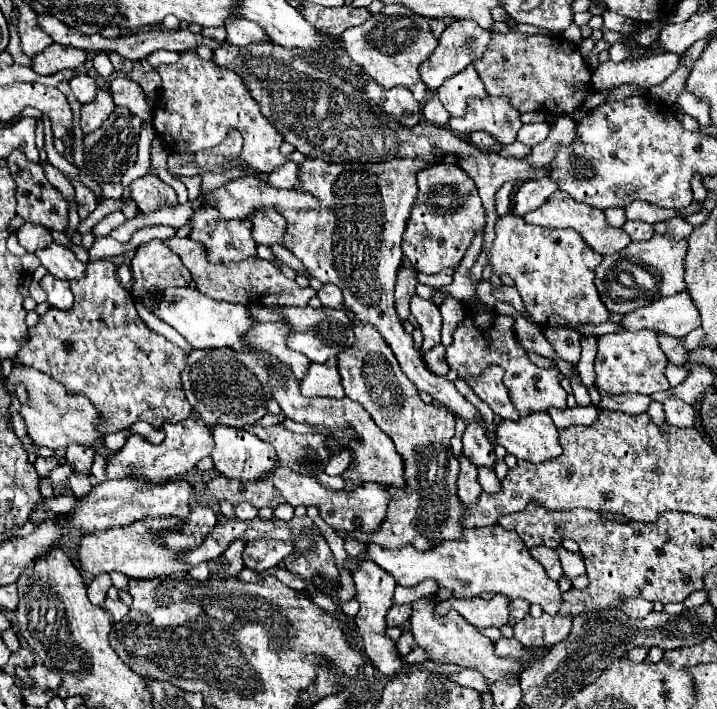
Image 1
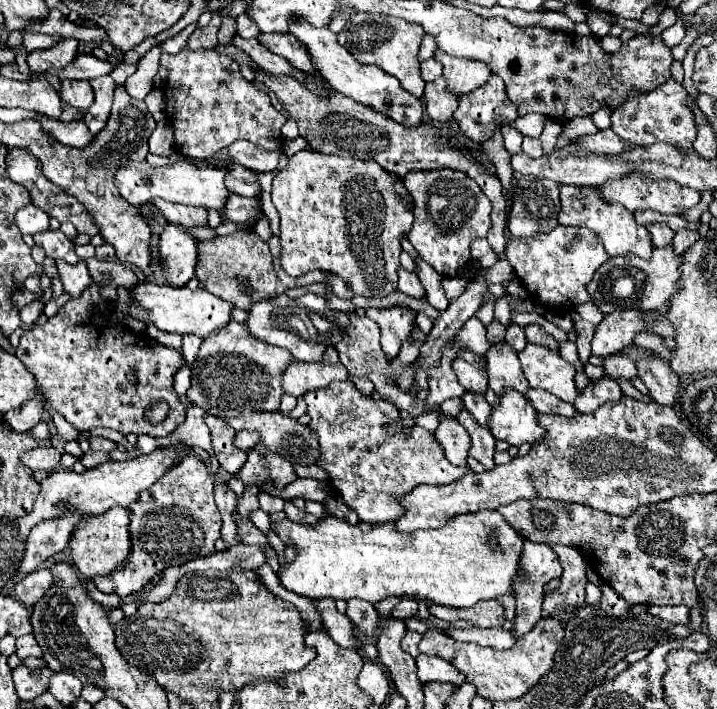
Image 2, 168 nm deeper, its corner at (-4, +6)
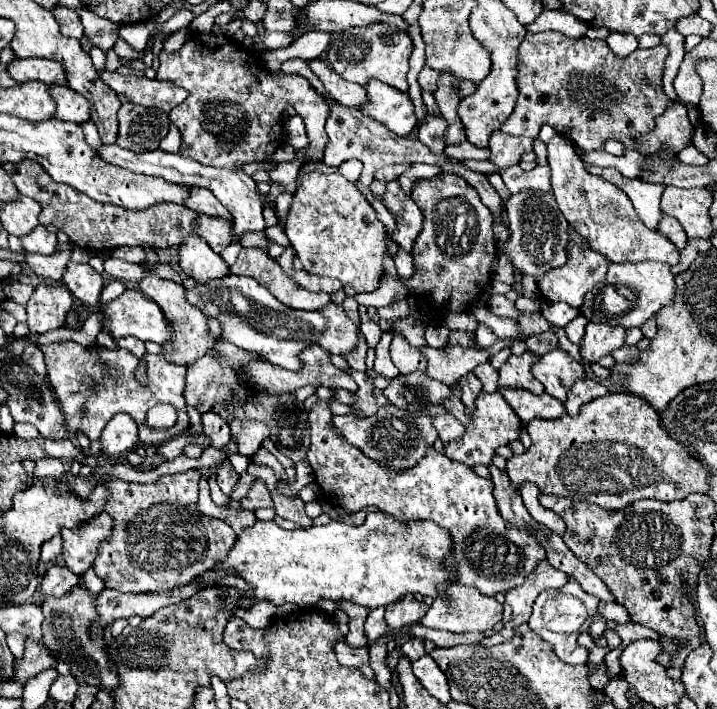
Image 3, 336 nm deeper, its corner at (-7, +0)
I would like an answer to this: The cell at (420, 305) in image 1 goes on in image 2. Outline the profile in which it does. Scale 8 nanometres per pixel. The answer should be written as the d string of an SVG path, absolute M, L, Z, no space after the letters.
M402 266L398 272L398 290L412 296L412 298L424 298L424 288L422 288L418 276L414 272L408 272Z

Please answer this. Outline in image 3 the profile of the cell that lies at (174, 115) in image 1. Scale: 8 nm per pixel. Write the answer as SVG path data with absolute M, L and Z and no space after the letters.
M197 34L177 52L161 52L157 78L169 80L189 92L189 98L169 114L183 138L179 154L203 166L229 170L239 170L249 162L263 162L267 154L281 146L281 114L289 104L289 90L313 90L299 74L271 74L253 68L249 54L237 42L215 34Z

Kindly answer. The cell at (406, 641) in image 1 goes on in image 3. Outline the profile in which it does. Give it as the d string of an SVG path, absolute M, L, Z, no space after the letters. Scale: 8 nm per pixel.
M411 638L411 640L407 640L407 642L401 646L401 652L403 652L405 656L409 656L411 662L415 662L415 660L419 660L419 658L425 654L425 648L423 648L423 642L421 642L419 638Z

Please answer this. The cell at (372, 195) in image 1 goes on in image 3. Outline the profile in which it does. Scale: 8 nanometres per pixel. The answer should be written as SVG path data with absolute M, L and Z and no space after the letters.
M337 172L303 174L303 182L293 194L293 202L287 212L285 234L295 248L303 270L341 280L345 294L349 296L361 290L377 290L385 272L385 254L395 256L399 252L399 244L389 236L369 200L355 188L353 182L345 180Z

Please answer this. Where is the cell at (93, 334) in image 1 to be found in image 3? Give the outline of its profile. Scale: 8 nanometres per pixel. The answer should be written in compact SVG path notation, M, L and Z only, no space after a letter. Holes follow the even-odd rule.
M75 340L65 342L53 342L53 344L37 344L39 350L45 356L47 364L47 378L49 386L55 392L59 406L65 414L67 428L77 428L77 432L83 432L89 440L97 440L103 426L119 412L127 412L139 426L139 442L145 446L161 446L163 442L169 442L171 438L179 436L181 432L187 432L189 428L189 416L187 416L187 404L183 398L185 388L185 366L167 362L163 354L145 354L147 360L147 386L137 386L133 372L139 364L139 360L129 350L109 350L103 346L81 346ZM159 402L169 402L177 410L177 424L159 430L159 434L145 426L145 414L151 406Z

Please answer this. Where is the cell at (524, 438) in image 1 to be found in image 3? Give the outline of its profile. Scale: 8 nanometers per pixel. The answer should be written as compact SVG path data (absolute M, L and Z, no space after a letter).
M499 392L479 394L479 398L475 400L475 410L471 412L471 418L473 422L465 428L465 434L445 446L447 456L451 456L457 462L467 464L469 468L477 464L489 464L499 446L507 446L519 440L519 432L523 428L523 422L515 416L515 410L509 406L509 402Z

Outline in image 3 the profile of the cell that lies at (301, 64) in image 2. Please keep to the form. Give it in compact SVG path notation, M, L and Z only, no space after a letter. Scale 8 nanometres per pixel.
M313 58L313 60L307 60L307 66L315 72L315 76L323 82L325 90L339 102L343 102L345 106L351 106L351 108L357 108L365 98L365 90L363 86L355 84L355 82L347 82L343 80L339 74L335 74L335 70L331 70L331 66L321 60L321 58Z

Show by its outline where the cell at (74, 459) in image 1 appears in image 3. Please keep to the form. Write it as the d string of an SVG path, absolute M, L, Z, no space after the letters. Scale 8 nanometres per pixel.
M115 414L101 432L99 444L109 460L119 460L137 444L137 424L129 414Z

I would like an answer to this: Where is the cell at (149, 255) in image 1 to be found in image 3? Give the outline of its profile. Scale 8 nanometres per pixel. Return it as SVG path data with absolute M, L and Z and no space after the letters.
M199 236L185 238L183 244L177 248L177 254L181 270L201 284L207 284L215 278L223 278L229 272L223 258L215 254Z

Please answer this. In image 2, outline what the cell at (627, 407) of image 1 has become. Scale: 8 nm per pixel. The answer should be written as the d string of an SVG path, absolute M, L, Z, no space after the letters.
M602 378L602 380L590 382L586 388L578 390L578 398L574 400L574 408L576 408L576 412L582 412L582 414L594 412L604 402L620 400L620 396L622 396L620 386L612 378Z

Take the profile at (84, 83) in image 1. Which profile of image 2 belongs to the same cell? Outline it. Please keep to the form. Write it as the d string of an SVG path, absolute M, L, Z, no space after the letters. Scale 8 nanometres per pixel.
M60 80L60 90L58 90L62 102L68 106L88 110L90 104L94 102L92 88L86 80Z

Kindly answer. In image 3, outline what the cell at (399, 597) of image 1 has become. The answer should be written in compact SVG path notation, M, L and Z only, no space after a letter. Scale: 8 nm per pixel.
M375 608L375 610L369 610L369 616L365 620L365 632L369 636L369 640L379 640L381 636L387 634L387 622L383 618L385 614L385 608Z

